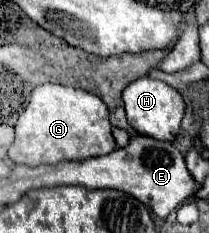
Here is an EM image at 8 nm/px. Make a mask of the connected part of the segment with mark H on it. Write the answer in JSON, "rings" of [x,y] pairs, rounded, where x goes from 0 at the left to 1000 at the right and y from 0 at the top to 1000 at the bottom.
{"rings":[[[684,326],[684,335],[656,335],[646,352],[627,352],[589,386],[589,438],[598,438],[598,481],[608,481],[608,524],[665,575],[732,584],[742,601],[789,601],[789,609],[837,601],[856,541],[866,541],[876,481],[885,481],[885,429],[866,421],[866,403],[847,403],[837,378],[818,378],[809,361],[789,361],[770,343]]]}

